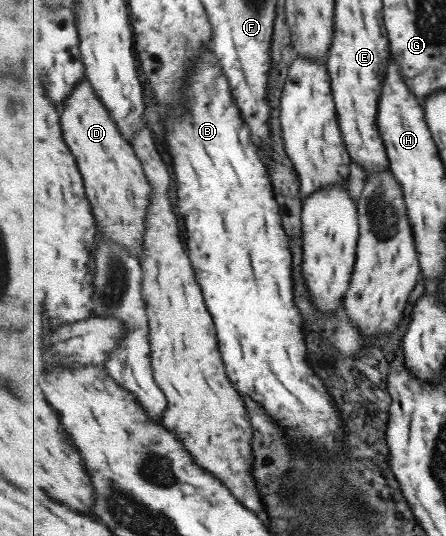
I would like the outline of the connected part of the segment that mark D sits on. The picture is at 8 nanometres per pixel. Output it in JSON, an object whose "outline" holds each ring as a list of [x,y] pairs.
{"outline":[[[85,78],[67,97],[61,110],[62,132],[86,181],[86,193],[94,208],[100,234],[121,243],[137,257],[143,257],[147,231],[147,211],[151,207],[153,186],[132,144],[123,137],[107,105]]]}

